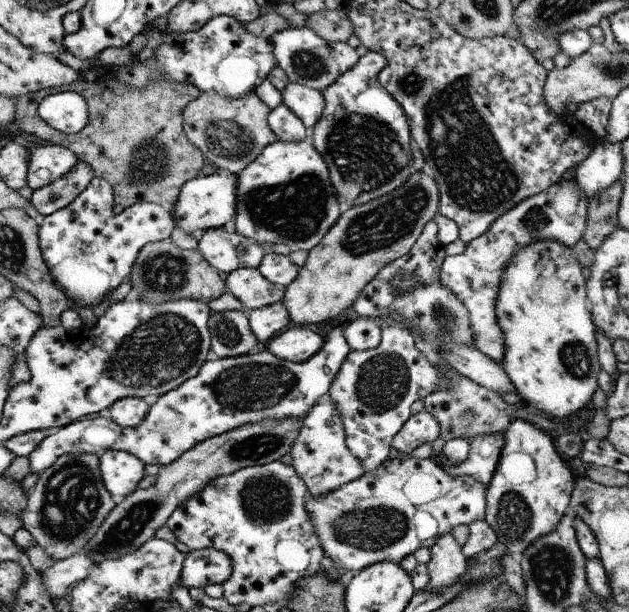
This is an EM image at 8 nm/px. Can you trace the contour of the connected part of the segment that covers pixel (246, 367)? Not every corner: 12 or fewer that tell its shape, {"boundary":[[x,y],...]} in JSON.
{"boundary":[[344,326],[302,363],[269,350],[205,361],[137,428],[54,430],[29,454],[125,451],[168,465],[208,438],[304,418],[352,351]]}

